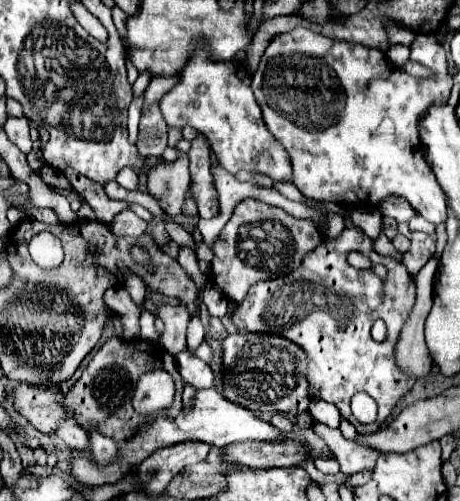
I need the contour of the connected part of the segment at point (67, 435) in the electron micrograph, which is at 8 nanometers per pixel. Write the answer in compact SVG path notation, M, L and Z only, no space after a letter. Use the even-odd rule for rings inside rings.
M66 420L60 424L60 428L56 430L56 434L76 452L84 452L88 448L88 432L84 428L80 428L78 424L74 424L74 420Z

